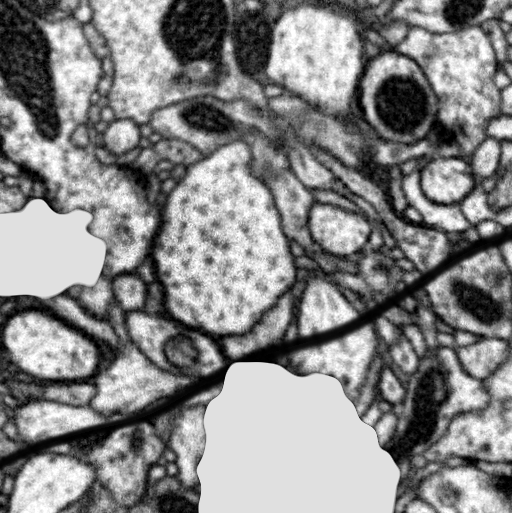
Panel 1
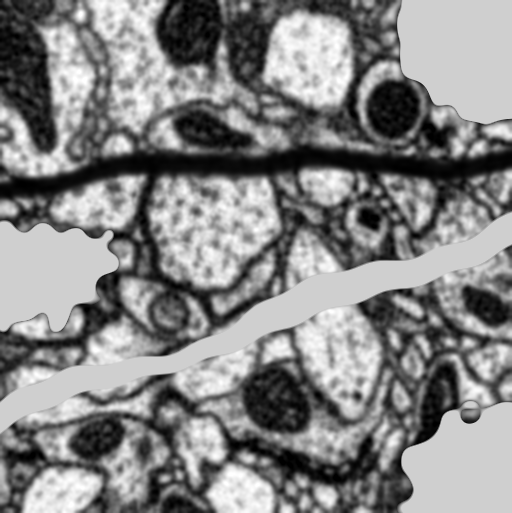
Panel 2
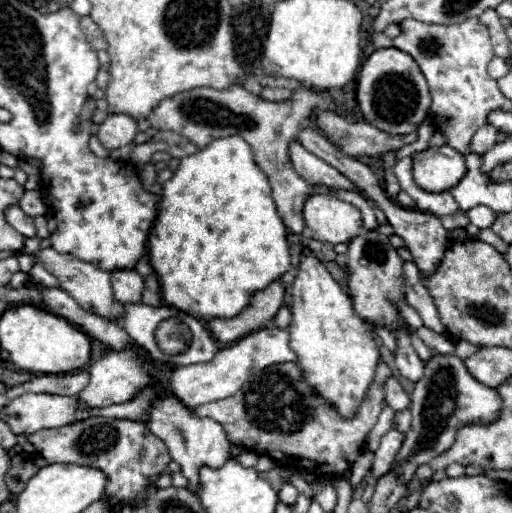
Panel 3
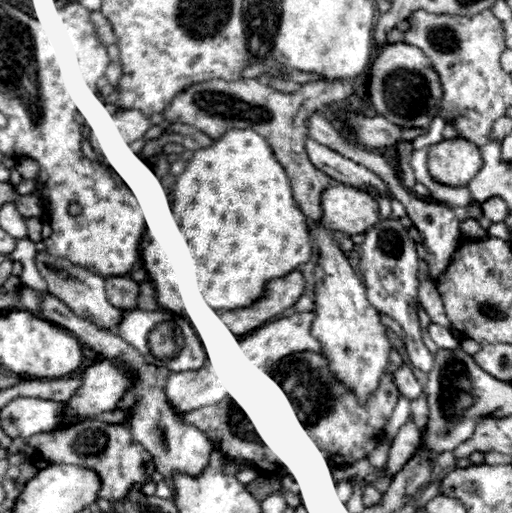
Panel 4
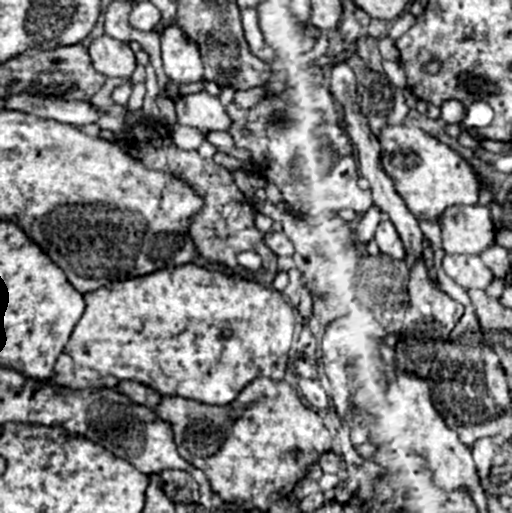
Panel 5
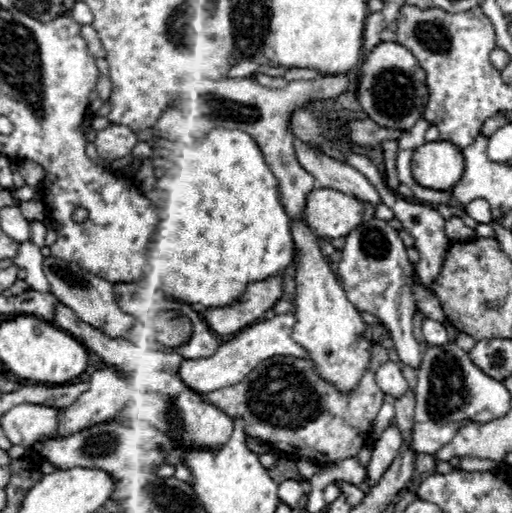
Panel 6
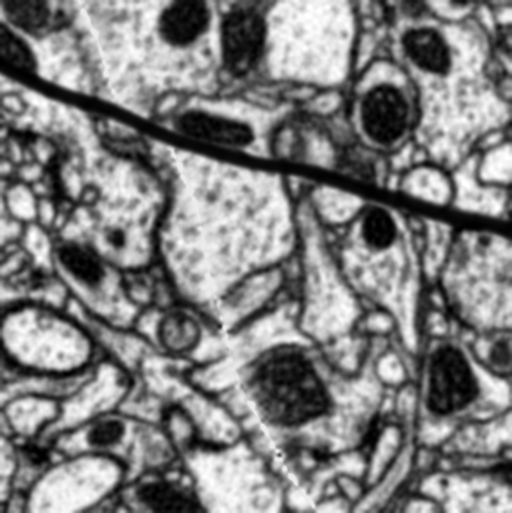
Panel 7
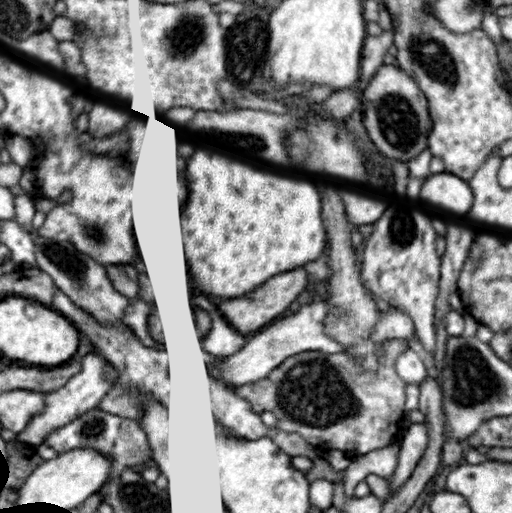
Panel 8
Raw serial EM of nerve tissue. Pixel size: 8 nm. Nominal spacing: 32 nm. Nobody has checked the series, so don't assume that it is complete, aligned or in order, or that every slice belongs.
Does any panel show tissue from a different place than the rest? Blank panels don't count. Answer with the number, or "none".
5

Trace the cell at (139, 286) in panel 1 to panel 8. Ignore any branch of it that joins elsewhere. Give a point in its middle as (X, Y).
(125, 279)

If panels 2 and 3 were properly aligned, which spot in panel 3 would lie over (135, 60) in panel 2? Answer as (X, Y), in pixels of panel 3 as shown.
(136, 49)

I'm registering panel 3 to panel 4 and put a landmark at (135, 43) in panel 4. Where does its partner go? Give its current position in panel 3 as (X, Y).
(124, 49)

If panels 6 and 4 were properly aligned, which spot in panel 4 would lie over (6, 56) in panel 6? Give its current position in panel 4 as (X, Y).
(0, 52)

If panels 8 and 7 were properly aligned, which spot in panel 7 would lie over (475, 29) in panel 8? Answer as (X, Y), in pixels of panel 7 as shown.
(469, 16)

